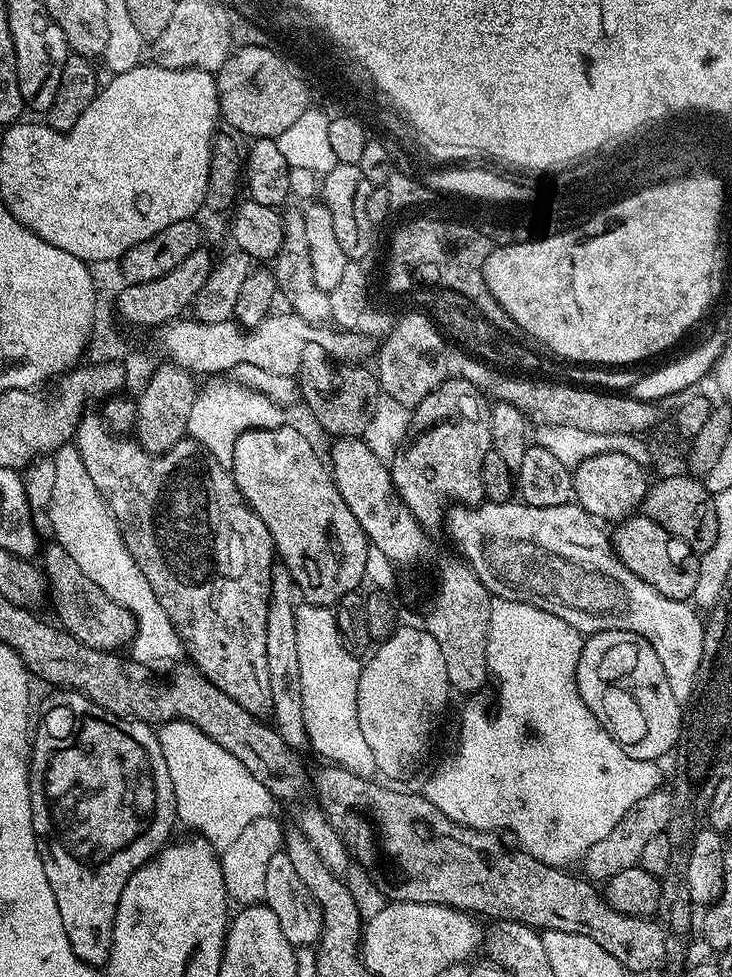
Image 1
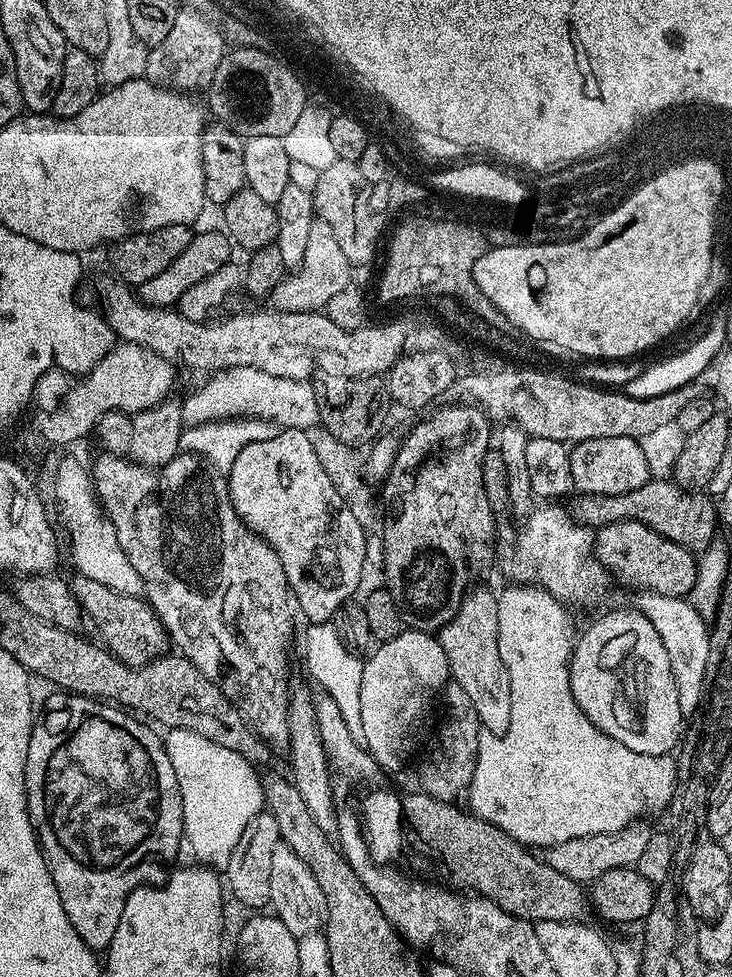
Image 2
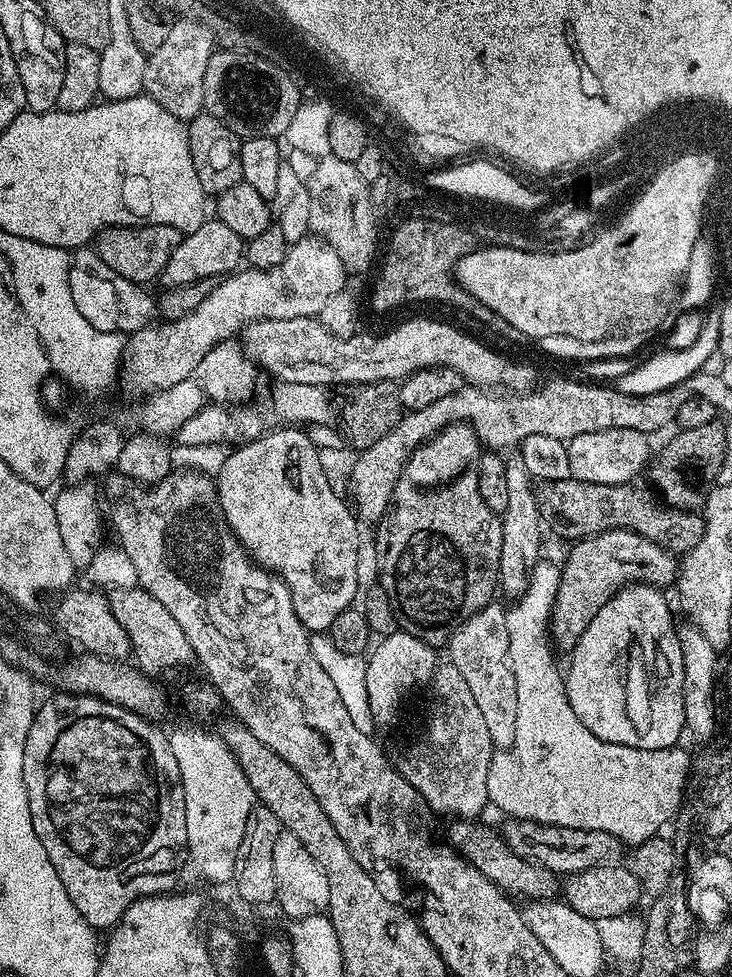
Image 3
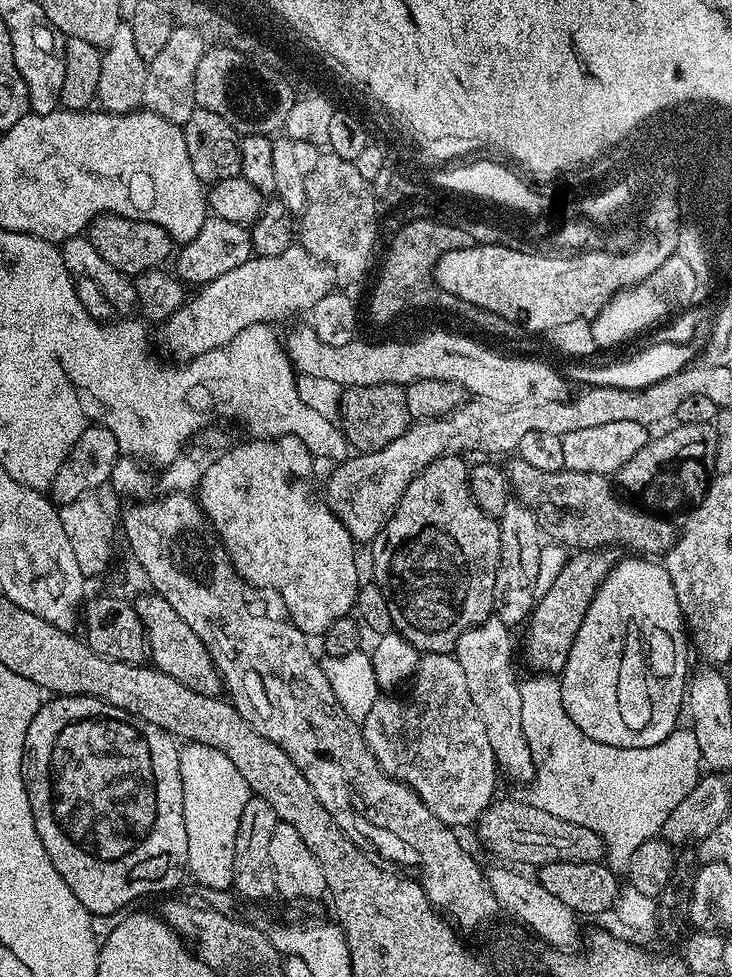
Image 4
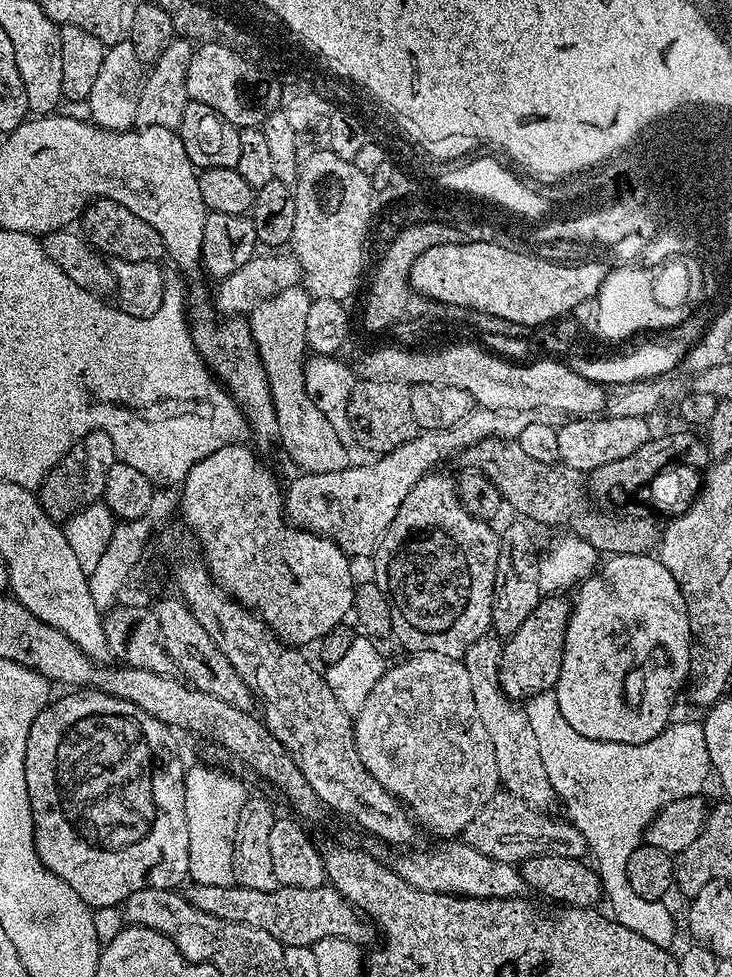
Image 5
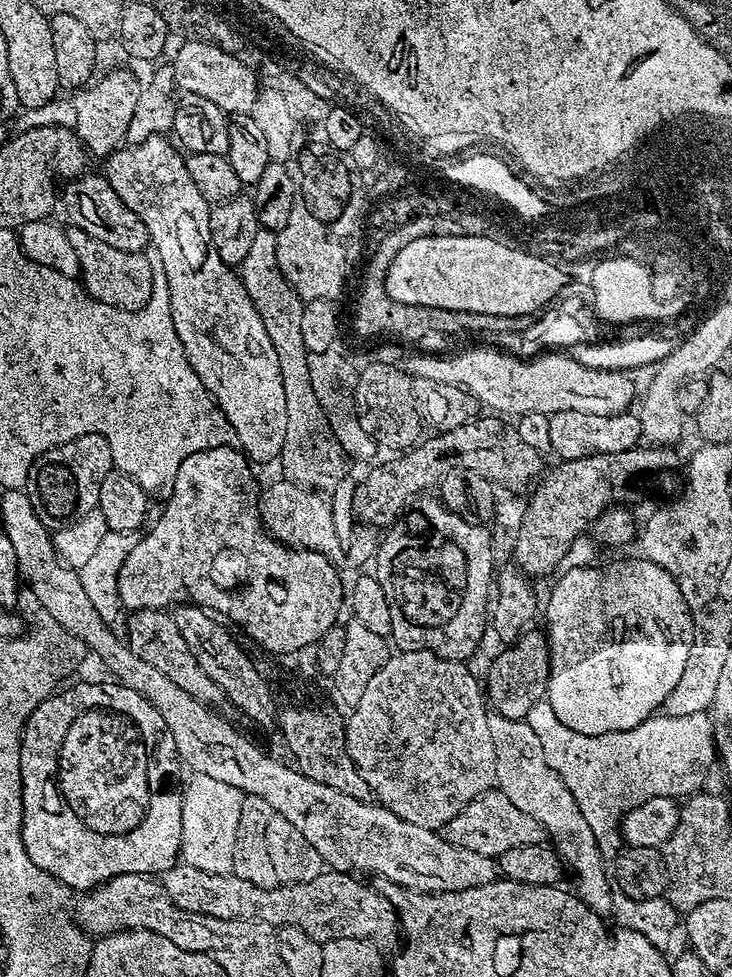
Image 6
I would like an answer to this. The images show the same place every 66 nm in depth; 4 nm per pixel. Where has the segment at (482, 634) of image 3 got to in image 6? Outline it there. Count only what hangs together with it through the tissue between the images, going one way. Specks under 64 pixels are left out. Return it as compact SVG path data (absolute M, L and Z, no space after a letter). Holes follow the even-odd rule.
M492 714L489 715L488 721L490 722L490 734L494 738L496 747L496 784L499 791L504 792L506 798L510 798L510 802L514 802L514 806L518 806L518 810L522 810L522 814L530 814L530 818L534 818L534 822L543 826L551 847L560 853L565 865L570 869L571 875L572 872L576 875L574 888L580 899L586 902L586 906L590 906L590 910L594 910L600 916L611 917L614 912L614 884L610 879L609 865L608 868L604 865L607 864L606 857L600 853L600 846L594 836L594 830L590 828L590 822L586 822L582 810L578 808L574 794L550 766L548 749L545 748L544 742L538 738L538 734L534 734L534 730L527 720L511 720Z

